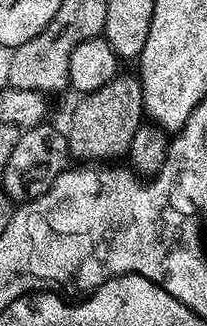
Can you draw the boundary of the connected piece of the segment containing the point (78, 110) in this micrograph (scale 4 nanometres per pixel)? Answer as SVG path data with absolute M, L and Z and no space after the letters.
M117 76L110 84L102 84L98 92L79 95L70 114L65 134L69 157L78 160L90 160L92 164L104 164L107 158L123 159L130 148L134 132L142 125L144 97L139 77L123 78Z

